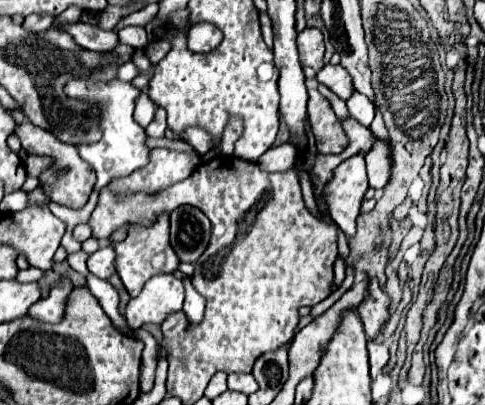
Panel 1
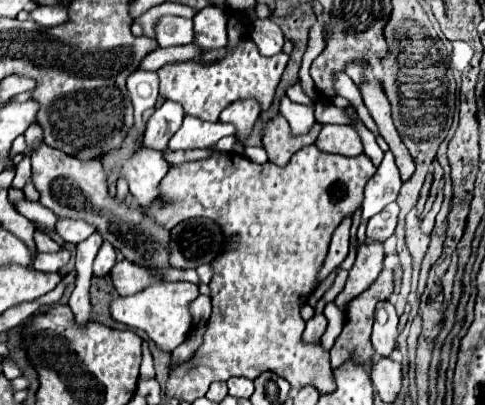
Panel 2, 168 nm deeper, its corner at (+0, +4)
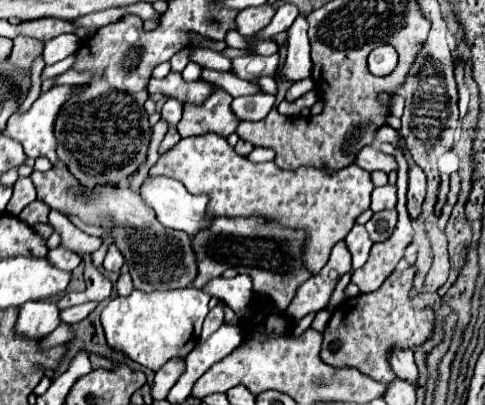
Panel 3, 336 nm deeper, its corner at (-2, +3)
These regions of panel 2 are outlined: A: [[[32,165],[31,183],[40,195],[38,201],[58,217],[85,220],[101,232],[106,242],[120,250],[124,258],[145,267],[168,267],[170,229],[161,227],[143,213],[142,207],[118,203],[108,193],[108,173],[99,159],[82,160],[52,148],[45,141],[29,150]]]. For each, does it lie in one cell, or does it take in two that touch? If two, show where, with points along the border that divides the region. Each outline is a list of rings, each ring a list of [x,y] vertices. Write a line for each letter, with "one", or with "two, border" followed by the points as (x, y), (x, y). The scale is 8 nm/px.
A: one

